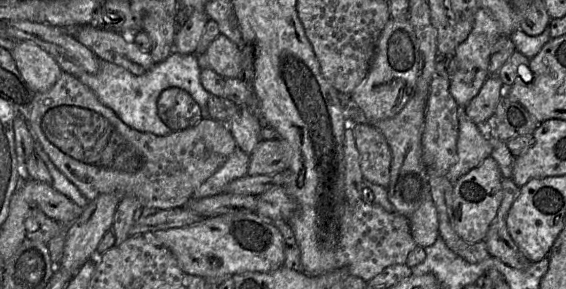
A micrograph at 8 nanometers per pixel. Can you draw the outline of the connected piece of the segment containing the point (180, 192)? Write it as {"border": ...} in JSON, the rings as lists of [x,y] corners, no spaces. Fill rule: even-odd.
{"border":[[[64,72],[60,75],[59,79],[51,89],[37,94],[31,111],[30,120],[26,123],[29,123],[31,131],[40,142],[43,150],[46,152],[52,163],[79,189],[89,202],[96,199],[101,194],[115,193],[122,197],[134,196],[139,200],[143,208],[155,208],[158,210],[185,206],[193,193],[226,162],[237,147],[228,124],[216,121],[209,117],[204,117],[196,125],[190,128],[173,131],[164,136],[132,129],[126,125],[111,108],[102,104],[96,94],[79,80],[79,77]]]}

